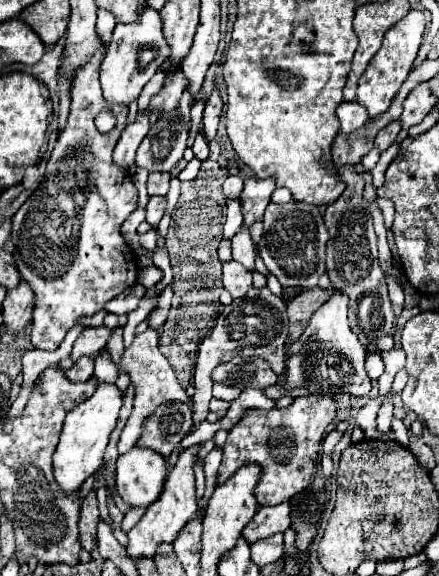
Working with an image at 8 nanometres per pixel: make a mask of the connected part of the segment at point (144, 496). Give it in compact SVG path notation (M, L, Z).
M134 447L116 463L118 491L130 507L150 507L160 497L166 475L164 457L152 449Z

